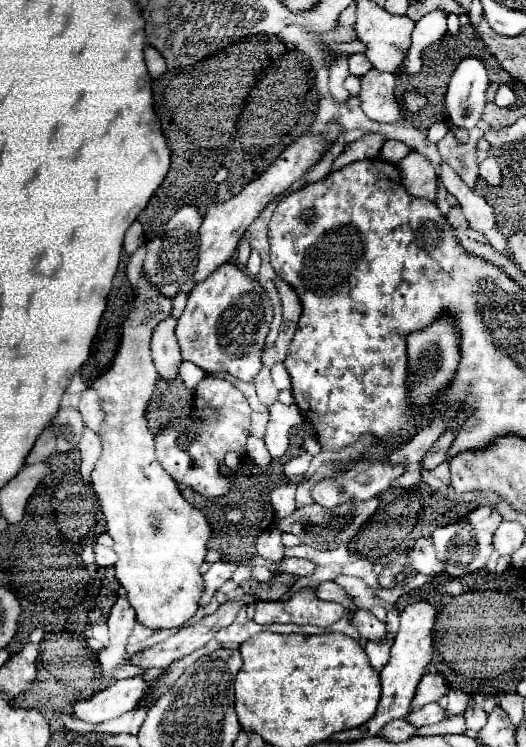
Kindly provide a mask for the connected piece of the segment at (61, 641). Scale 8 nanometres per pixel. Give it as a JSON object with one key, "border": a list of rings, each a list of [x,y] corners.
{"border":[[[46,633],[40,643],[38,655],[38,677],[22,695],[12,703],[16,707],[40,709],[42,713],[72,713],[72,703],[88,699],[100,691],[100,667],[96,653],[88,647],[86,639],[74,633]]]}

